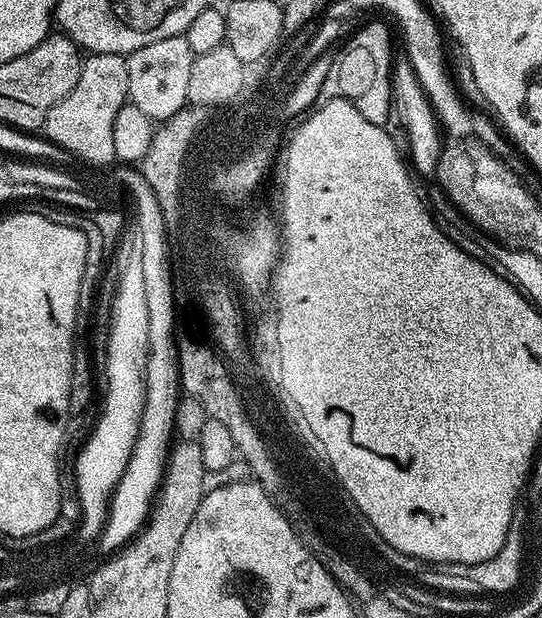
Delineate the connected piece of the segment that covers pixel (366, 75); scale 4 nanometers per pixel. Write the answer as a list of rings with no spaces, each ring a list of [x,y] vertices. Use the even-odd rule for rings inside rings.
[[[369,22],[358,34],[353,34],[349,39],[344,39],[345,47],[338,54],[332,55],[333,63],[327,72],[327,80],[323,80],[322,95],[326,99],[345,98],[361,113],[363,120],[371,120],[371,124],[385,126],[391,118],[393,110],[393,83],[391,81],[391,67],[395,57],[395,49],[389,43],[389,30],[381,22]]]

